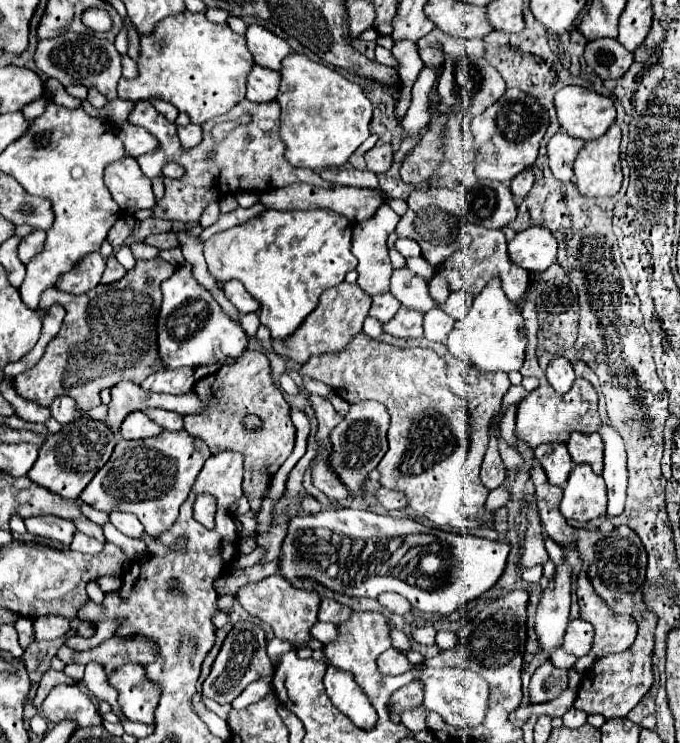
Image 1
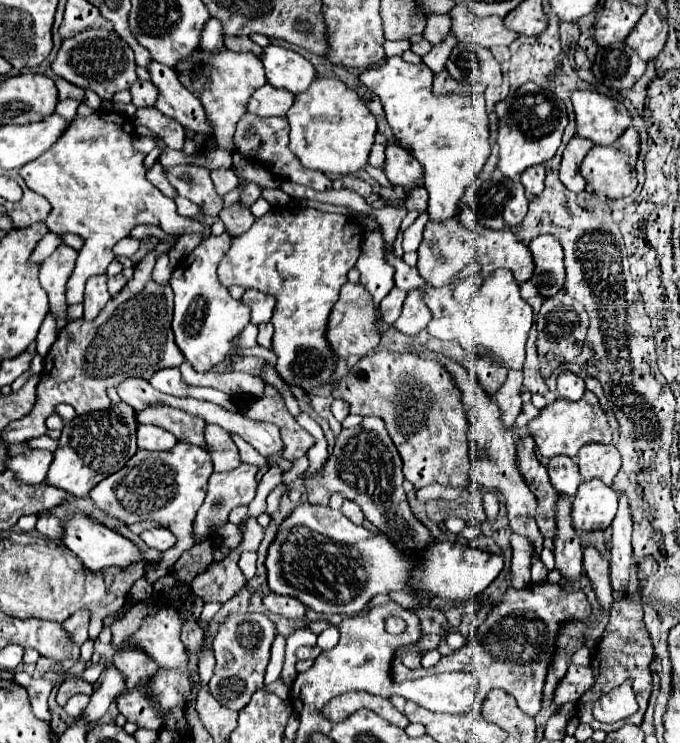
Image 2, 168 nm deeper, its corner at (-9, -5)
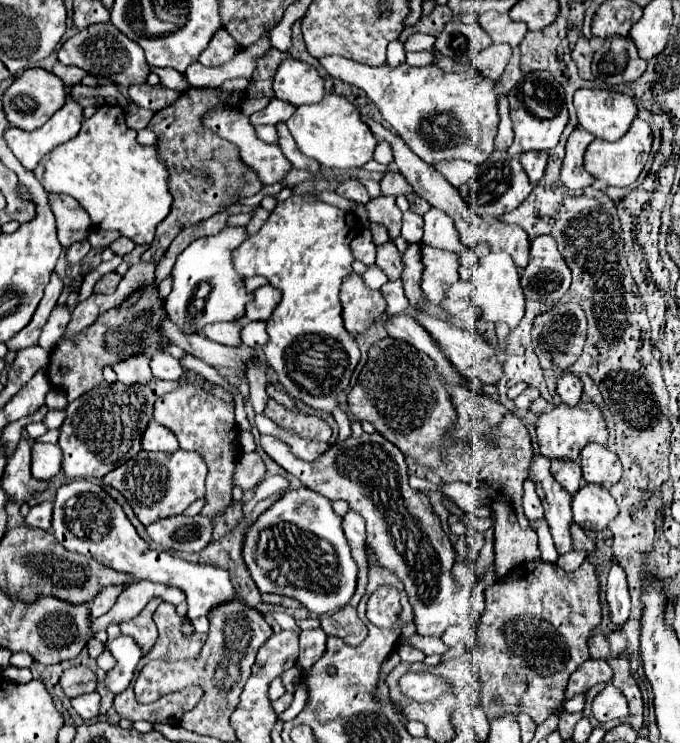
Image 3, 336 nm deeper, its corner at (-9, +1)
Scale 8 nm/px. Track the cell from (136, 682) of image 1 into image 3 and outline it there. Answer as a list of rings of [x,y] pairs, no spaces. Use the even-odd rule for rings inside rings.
[[[151,600],[135,618],[121,622],[121,632],[135,638],[137,644],[143,648],[143,652],[147,654],[151,650],[151,646],[155,644],[155,636],[157,636],[157,628],[155,622],[151,620],[151,612],[155,612],[155,608],[159,606],[161,600]]]

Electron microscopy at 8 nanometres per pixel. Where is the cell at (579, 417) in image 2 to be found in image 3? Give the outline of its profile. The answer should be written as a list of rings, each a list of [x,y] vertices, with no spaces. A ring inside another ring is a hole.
[[[579,402],[577,406],[559,404],[551,412],[541,414],[535,428],[537,428],[537,438],[539,438],[539,450],[543,456],[547,456],[551,460],[555,460],[555,458],[577,460],[577,456],[585,444],[589,444],[589,442],[605,444],[607,442],[607,426],[605,426],[603,414],[593,402]]]

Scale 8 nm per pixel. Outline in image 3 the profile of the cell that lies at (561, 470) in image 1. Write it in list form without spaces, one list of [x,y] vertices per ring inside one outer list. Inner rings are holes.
[[[553,460],[551,474],[569,494],[575,494],[581,486],[581,468],[575,460]]]

